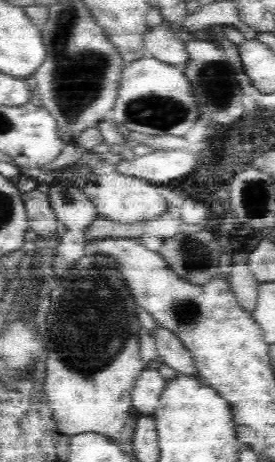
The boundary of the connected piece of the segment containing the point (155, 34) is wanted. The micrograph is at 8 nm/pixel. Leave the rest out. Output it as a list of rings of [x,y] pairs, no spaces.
[[[155,26],[144,35],[145,49],[149,55],[171,65],[182,66],[189,61],[185,42],[170,28]]]

